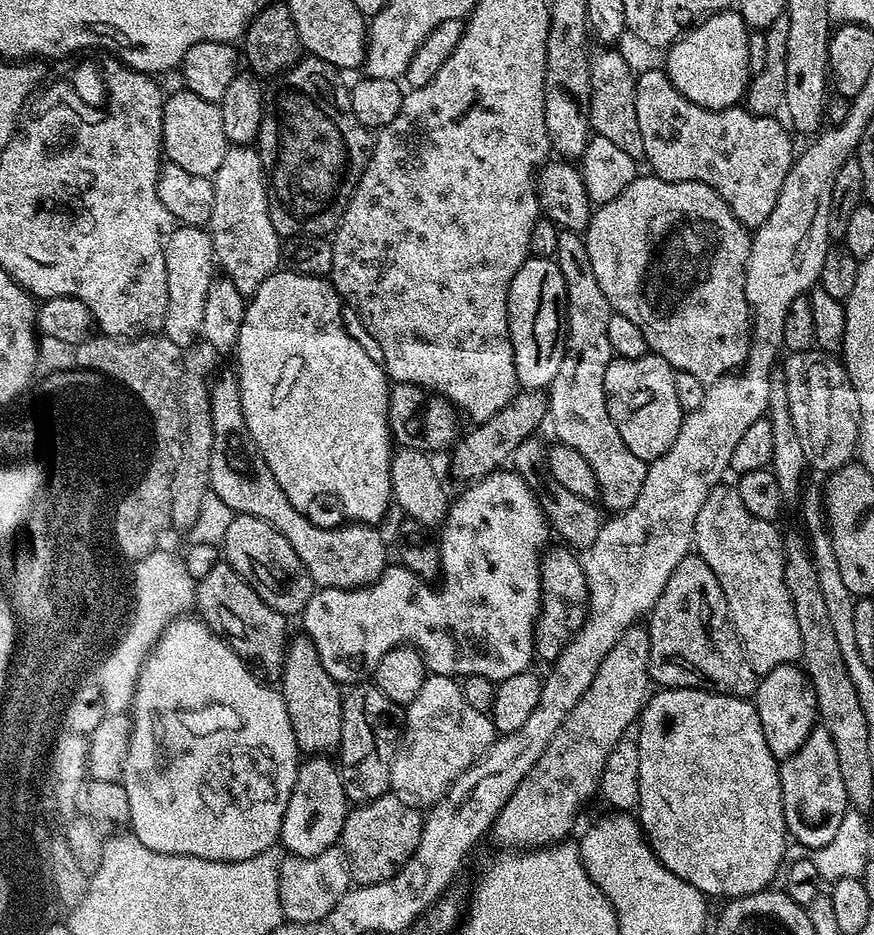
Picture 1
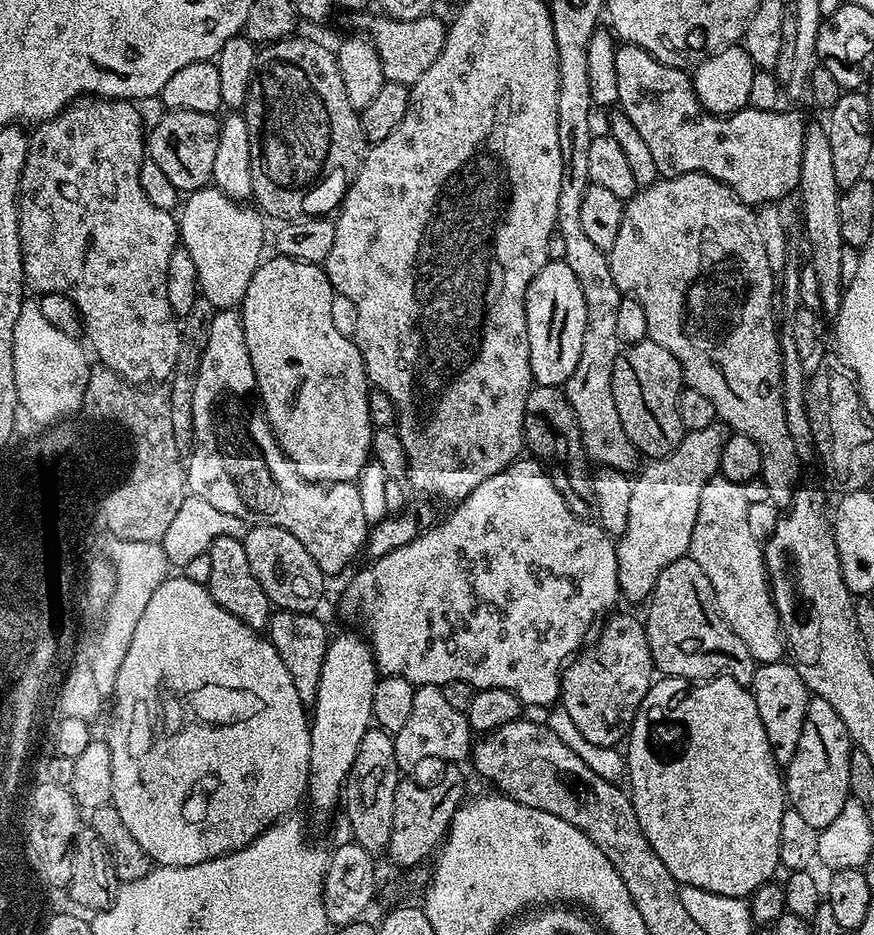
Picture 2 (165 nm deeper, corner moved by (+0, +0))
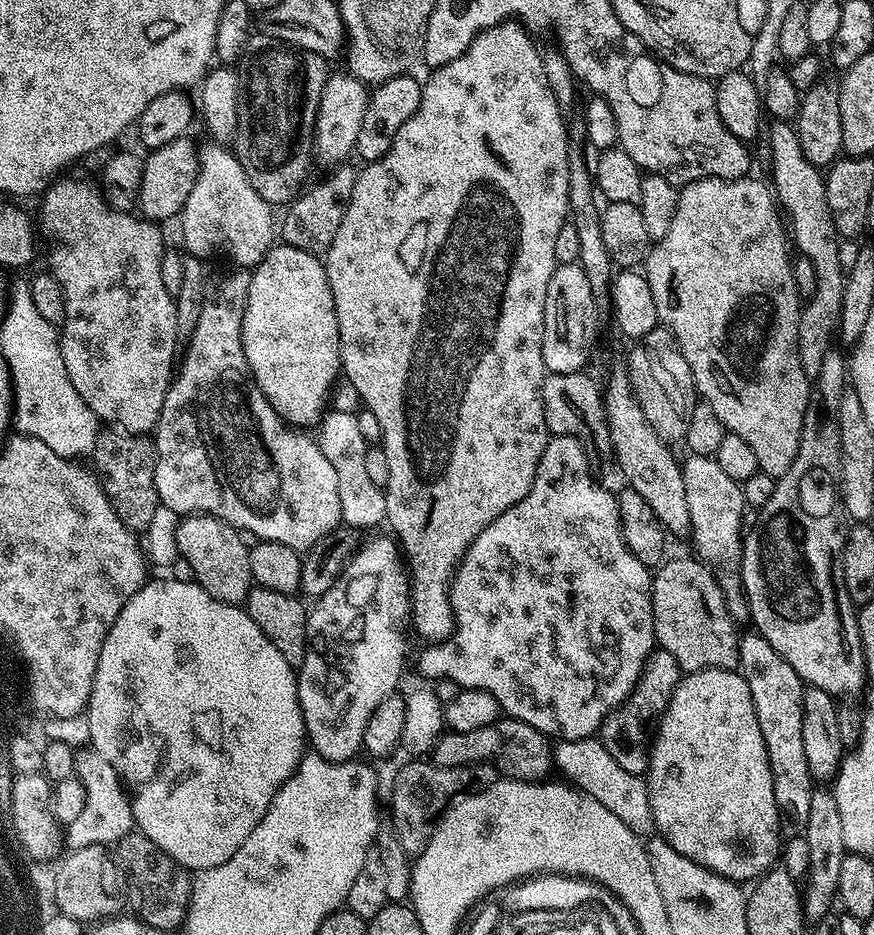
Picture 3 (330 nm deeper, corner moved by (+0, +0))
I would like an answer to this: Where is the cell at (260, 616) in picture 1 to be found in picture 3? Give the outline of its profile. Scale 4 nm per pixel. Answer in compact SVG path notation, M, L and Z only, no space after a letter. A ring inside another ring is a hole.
M188 514L179 521L176 530L179 559L190 562L194 581L210 598L227 604L243 605L248 591L254 587L250 570L250 551L242 544L237 529L213 516Z

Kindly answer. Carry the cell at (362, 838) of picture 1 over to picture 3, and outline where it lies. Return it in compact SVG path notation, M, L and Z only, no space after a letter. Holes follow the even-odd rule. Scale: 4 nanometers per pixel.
M412 758L396 772L396 781L392 784L392 817L390 823L396 830L398 842L402 842L402 850L406 850L409 858L415 858L426 850L432 837L432 829L436 821L449 811L453 800L465 790L481 792L484 788L496 783L498 773L494 764L473 764L463 768L438 766L424 758Z

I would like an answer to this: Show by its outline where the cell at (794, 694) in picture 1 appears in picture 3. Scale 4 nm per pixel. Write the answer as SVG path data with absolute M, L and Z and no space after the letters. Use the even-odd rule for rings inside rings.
M755 630L739 637L738 671L750 686L750 698L754 698L754 714L758 714L758 730L762 730L762 742L766 742L766 758L770 762L770 774L774 782L774 802L778 806L780 835L803 837L810 814L810 794L814 781L810 766L806 763L806 749L802 742L802 702L805 683L800 675Z

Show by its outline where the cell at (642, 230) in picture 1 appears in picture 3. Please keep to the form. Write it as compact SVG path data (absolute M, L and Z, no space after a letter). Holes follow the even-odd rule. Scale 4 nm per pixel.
M706 176L703 180L695 180L679 189L674 210L674 222L670 222L670 230L661 240L651 245L648 259L642 265L644 277L650 282L650 291L654 293L654 306L658 306L660 324L676 340L676 347L686 358L692 371L692 381L696 384L699 399L705 400L718 414L718 422L722 422L725 432L738 434L754 450L754 458L758 458L761 472L779 478L790 470L790 462L794 462L794 454L798 454L798 442L802 438L802 422L810 403L810 377L804 372L800 361L800 352L796 348L798 338L798 318L802 301L796 292L793 257L788 257L786 244L786 228L774 199L773 189L763 179L741 178L739 180L719 180L716 176Z

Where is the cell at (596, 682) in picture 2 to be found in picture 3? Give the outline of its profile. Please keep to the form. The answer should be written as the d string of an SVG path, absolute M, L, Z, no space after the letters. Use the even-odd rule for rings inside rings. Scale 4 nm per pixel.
M657 647L648 656L648 661L644 664L644 672L640 675L640 680L634 686L632 693L628 695L628 699L623 704L619 704L602 722L598 739L623 770L641 777L647 773L650 729L657 723L658 718L663 716L681 679L682 670L674 654Z

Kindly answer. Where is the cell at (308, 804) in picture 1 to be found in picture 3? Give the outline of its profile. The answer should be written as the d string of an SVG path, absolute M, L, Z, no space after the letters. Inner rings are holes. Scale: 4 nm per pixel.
M391 535L376 536L349 557L340 576L311 605L306 630L306 654L298 665L296 685L311 751L330 762L351 761L364 747L366 722L382 702L393 695L404 672L404 628L410 624L410 576L401 549Z

